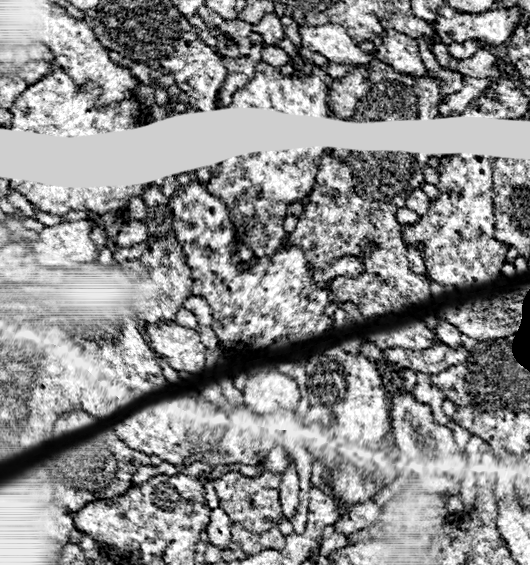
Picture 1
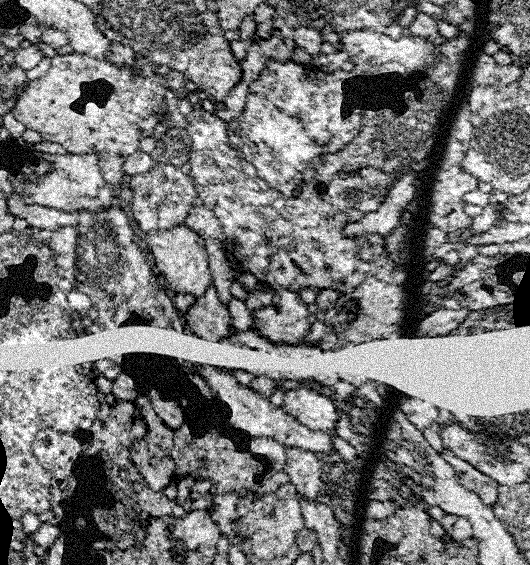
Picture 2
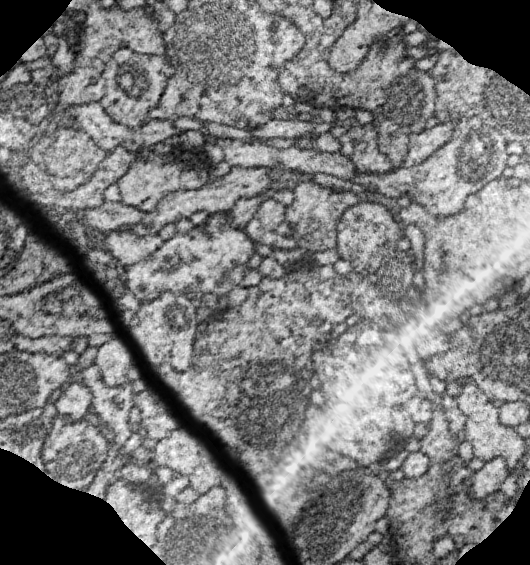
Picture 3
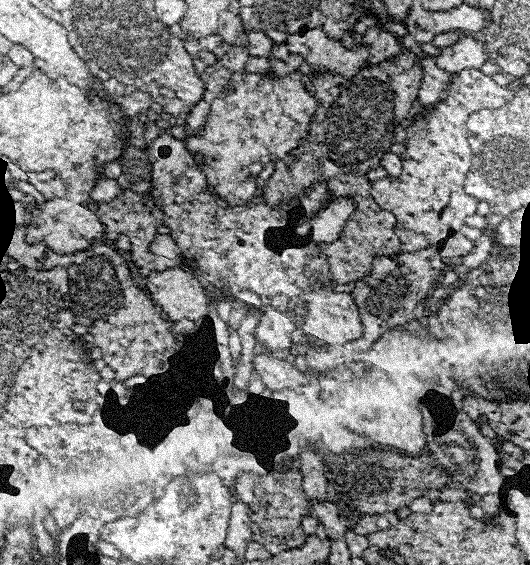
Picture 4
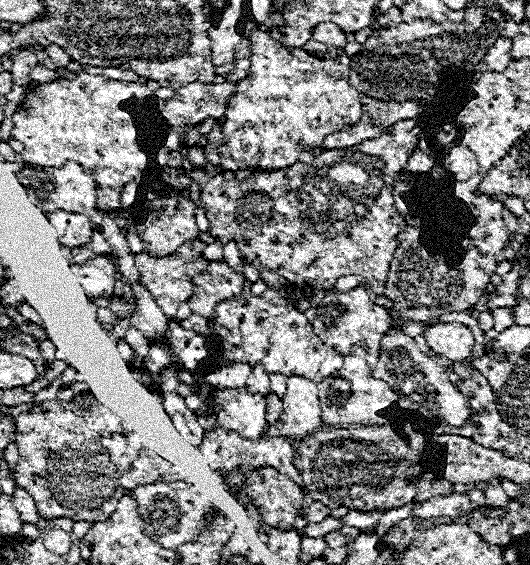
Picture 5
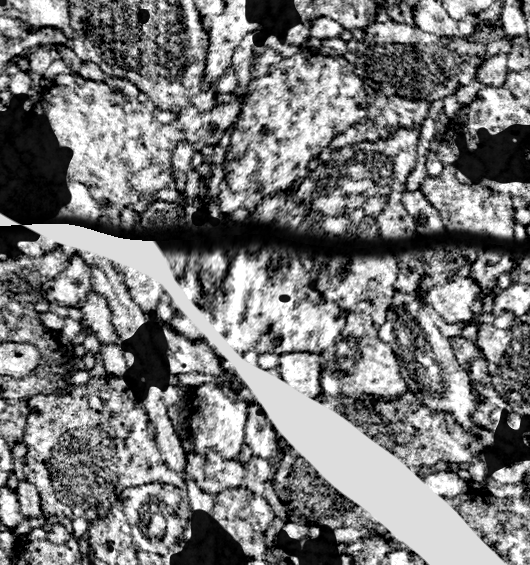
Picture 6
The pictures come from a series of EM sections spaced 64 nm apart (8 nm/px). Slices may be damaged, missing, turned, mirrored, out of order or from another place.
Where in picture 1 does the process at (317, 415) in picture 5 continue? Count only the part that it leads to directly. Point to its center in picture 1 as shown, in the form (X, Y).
(272, 391)

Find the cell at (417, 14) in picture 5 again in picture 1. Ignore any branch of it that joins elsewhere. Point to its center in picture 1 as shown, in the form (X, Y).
(494, 27)

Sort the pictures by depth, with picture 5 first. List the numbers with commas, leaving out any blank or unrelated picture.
5, 6, 3, 2, 4, 1

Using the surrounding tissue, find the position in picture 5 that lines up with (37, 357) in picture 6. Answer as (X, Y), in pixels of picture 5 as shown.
(28, 370)

